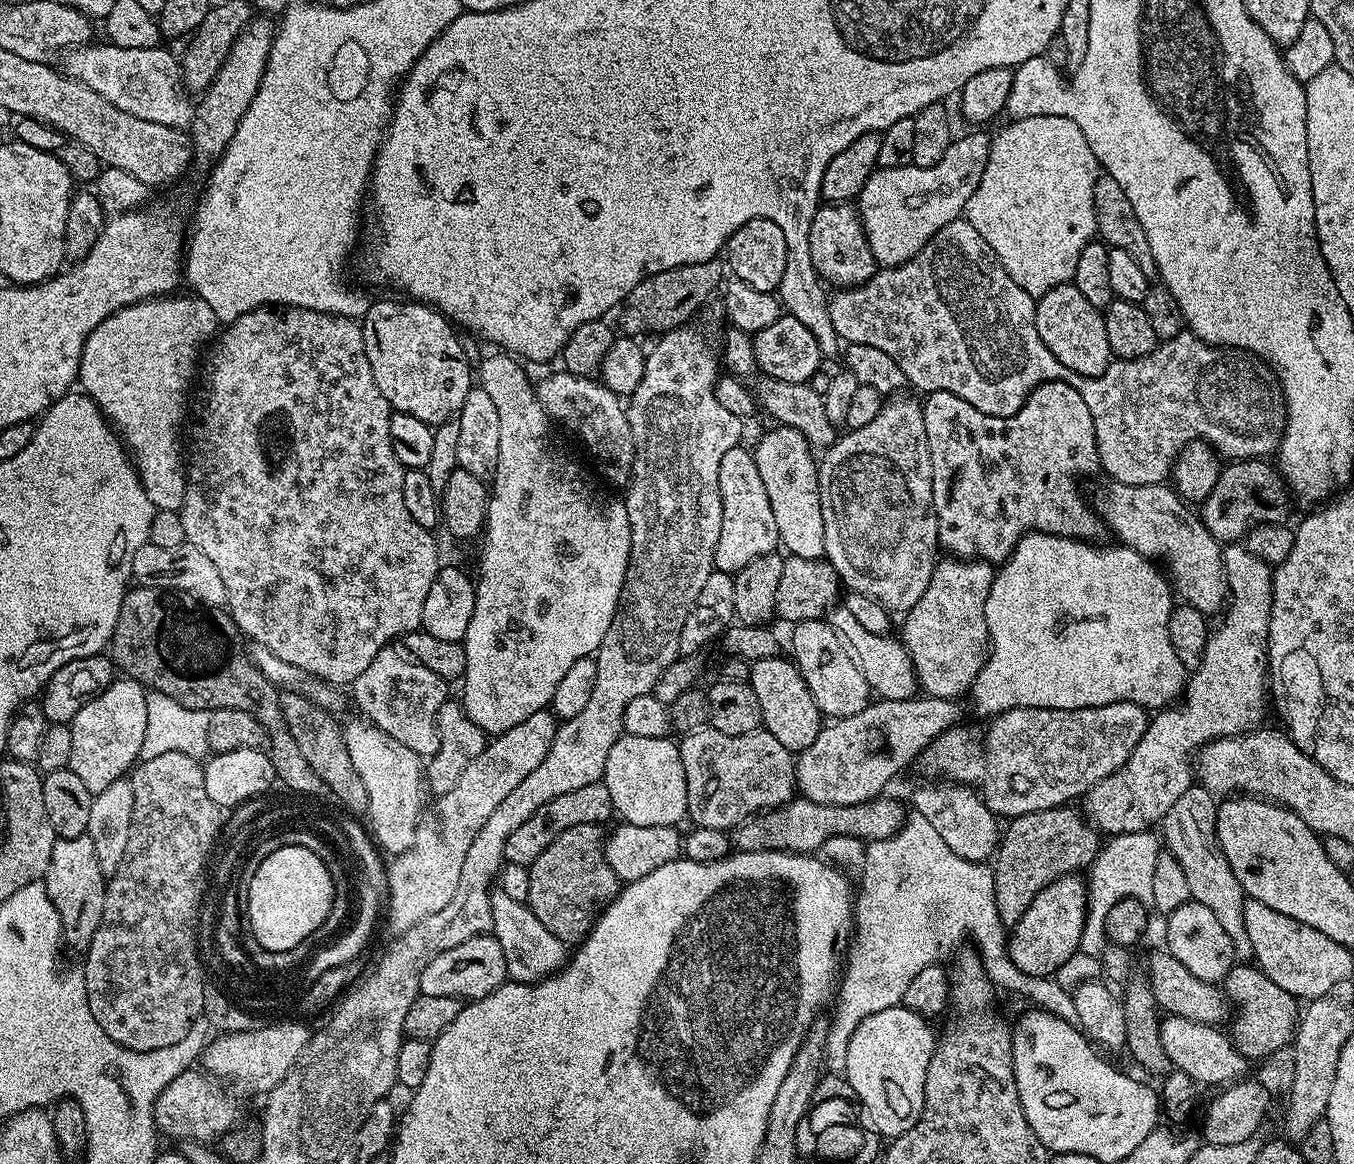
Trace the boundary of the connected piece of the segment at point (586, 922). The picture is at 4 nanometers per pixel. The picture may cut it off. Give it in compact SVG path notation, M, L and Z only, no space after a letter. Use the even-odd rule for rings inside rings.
M601 825L570 826L528 868L530 894L528 909L566 946L576 946L586 939L600 913L620 895L621 881L604 857L606 832Z

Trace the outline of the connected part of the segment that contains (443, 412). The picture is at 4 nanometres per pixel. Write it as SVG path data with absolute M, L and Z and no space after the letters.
M373 299L369 303L362 317L366 358L370 358L370 370L374 370L378 390L382 390L382 398L386 398L393 412L410 414L410 418L418 418L418 422L435 426L462 410L462 402L466 402L466 394L470 394L474 386L474 368L468 365L468 356L456 337L457 329L447 316L437 312L431 304L404 300Z

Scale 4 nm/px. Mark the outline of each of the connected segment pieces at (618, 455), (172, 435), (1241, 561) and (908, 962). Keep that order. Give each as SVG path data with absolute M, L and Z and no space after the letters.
M557 370L541 384L537 383L535 390L549 417L557 425L560 423L562 427L569 428L588 447L589 454L601 464L599 475L604 475L609 485L624 486L631 481L636 451L628 421L628 408L620 396L610 391L599 379L575 376L563 370Z
M169 294L143 300L110 314L110 318L102 321L92 331L90 338L86 338L78 377L79 387L118 429L134 461L134 467L140 474L140 481L153 509L170 512L179 512L184 507L184 495L188 485L186 456L182 451L182 444L180 448L180 423L184 420L184 407L188 404L188 391L191 388L193 391L194 381L198 376L198 365L201 363L206 345L218 332L214 310L210 310L210 306L206 306L206 302L202 302L200 296L180 295Z
M1240 542L1227 545L1223 554L1224 570L1228 573L1229 597L1219 617L1220 625L1217 628L1215 625L1208 633L1202 662L1187 677L1179 701L1157 711L1149 719L1148 729L1142 734L1142 742L1138 742L1134 754L1130 754L1130 758L1126 758L1126 762L1114 770L1114 774L1102 778L1102 782L1098 782L1082 797L1082 811L1088 823L1109 837L1155 829L1163 821L1170 806L1174 806L1174 802L1178 802L1178 798L1182 798L1182 794L1193 787L1194 754L1200 751L1202 745L1209 744L1212 740L1242 736L1245 732L1261 727L1263 720L1260 719L1264 716L1264 684L1266 688L1270 680L1268 631L1274 568L1262 558L1250 554L1250 550Z
M912 814L904 821L903 828L900 828L890 838L882 838L881 840L871 841L864 850L864 864L862 867L864 877L860 880L860 888L858 884L858 895L854 900L854 935L850 940L850 949L846 954L846 967L842 972L842 979L838 984L838 1000L840 1002L836 1006L836 1014L830 1018L828 1026L828 1037L826 1038L826 1046L824 1047L824 1058L827 1067L833 1073L840 1074L844 1072L844 1059L846 1058L846 1050L850 1046L850 1038L854 1034L856 1027L866 1018L870 1018L870 1014L878 1014L878 1010L890 1010L897 1007L903 1001L906 989L910 987L910 982L918 975L925 966L937 963L963 936L972 935L976 939L976 944L980 947L978 954L979 959L984 962L984 969L988 972L988 979L992 981L997 989L1005 988L1008 992L1021 992L1024 996L1029 996L1032 1000L1037 1000L1039 1007L1044 1010L1060 1010L1063 1004L1066 1004L1066 992L1064 996L1064 988L1059 984L1056 978L1037 978L1028 976L1022 970L1018 970L1018 966L1012 964L1012 959L1008 957L1008 945L1006 943L1006 925L998 918L998 906L994 898L994 878L992 877L992 868L987 863L975 864L966 858L958 858L958 854L954 854L954 850L950 850L950 846L946 846L946 842L942 842L942 837L938 834L938 830L934 830L934 826L930 826L930 822L926 822L926 818L922 818L919 814Z

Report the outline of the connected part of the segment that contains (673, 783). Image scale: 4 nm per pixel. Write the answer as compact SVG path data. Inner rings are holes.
M621 735L606 758L603 784L610 790L612 807L615 815L625 824L634 826L673 826L679 825L680 819L688 816L688 799L686 798L686 774L682 770L680 749L668 738L638 738Z

